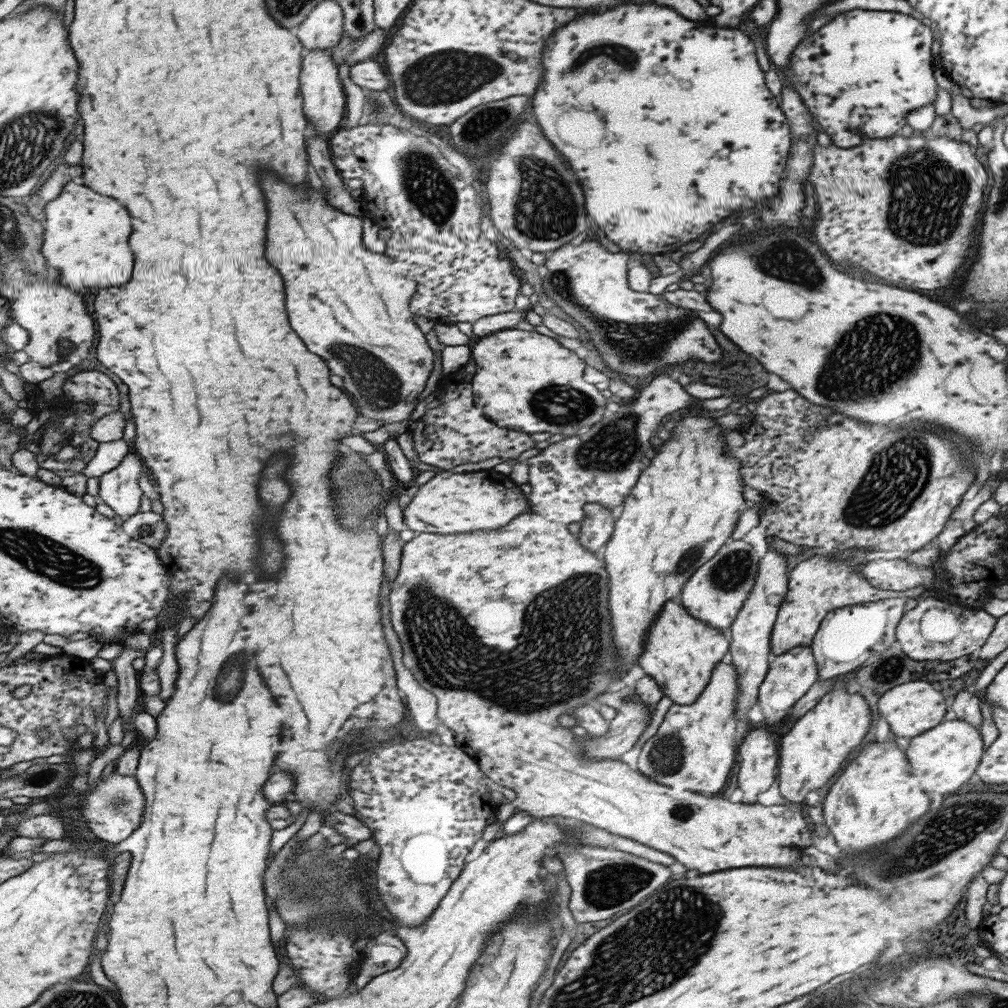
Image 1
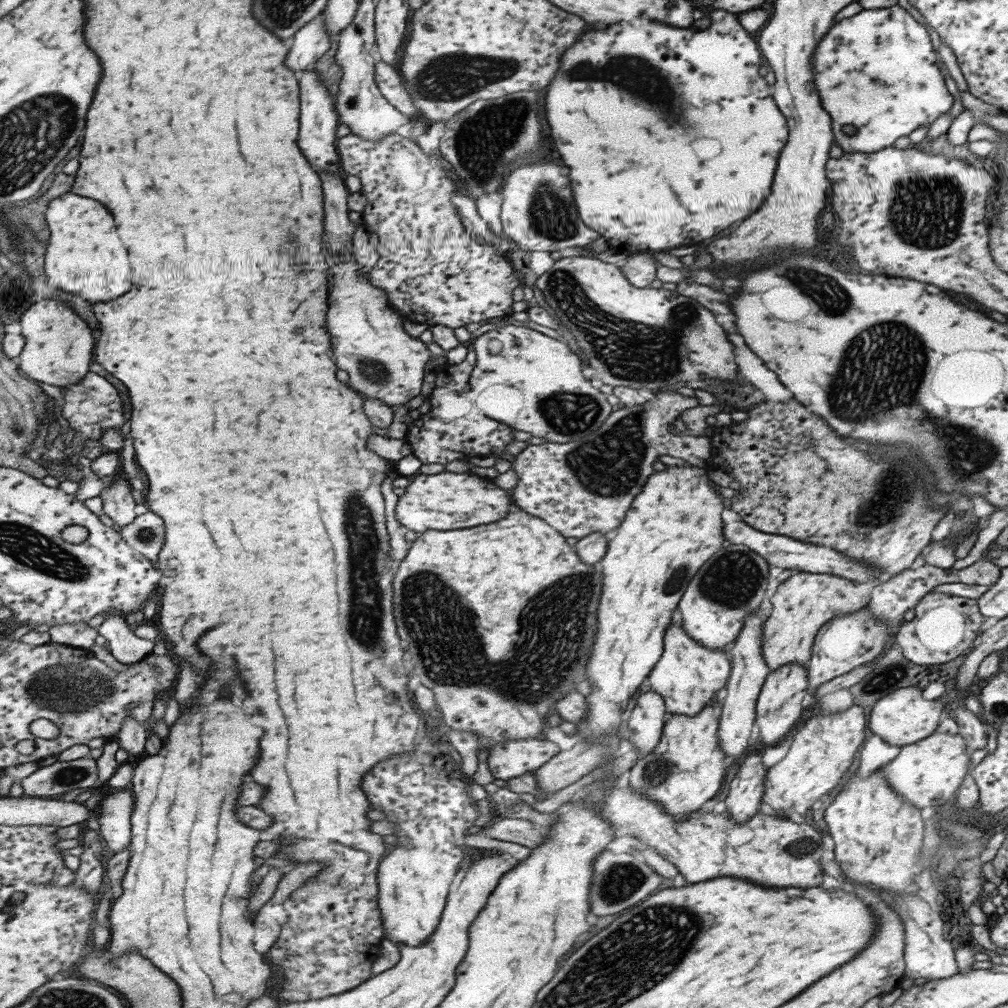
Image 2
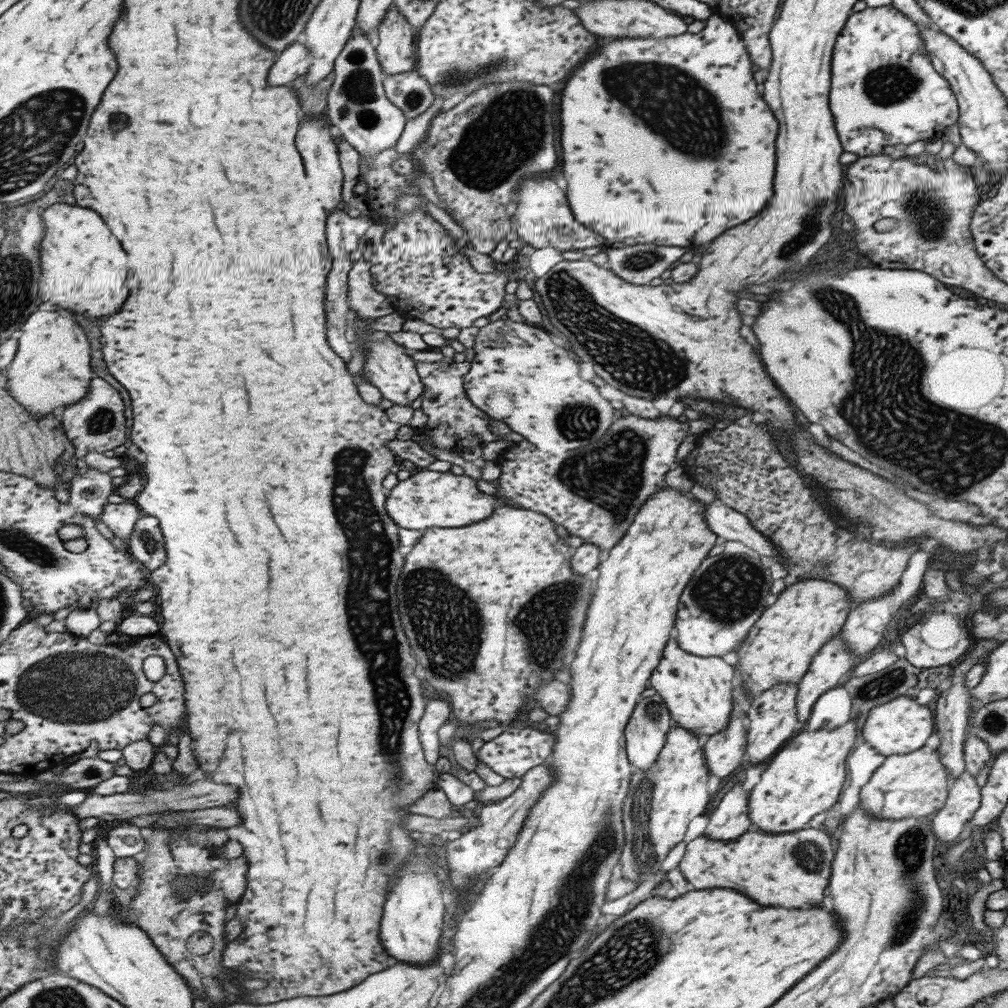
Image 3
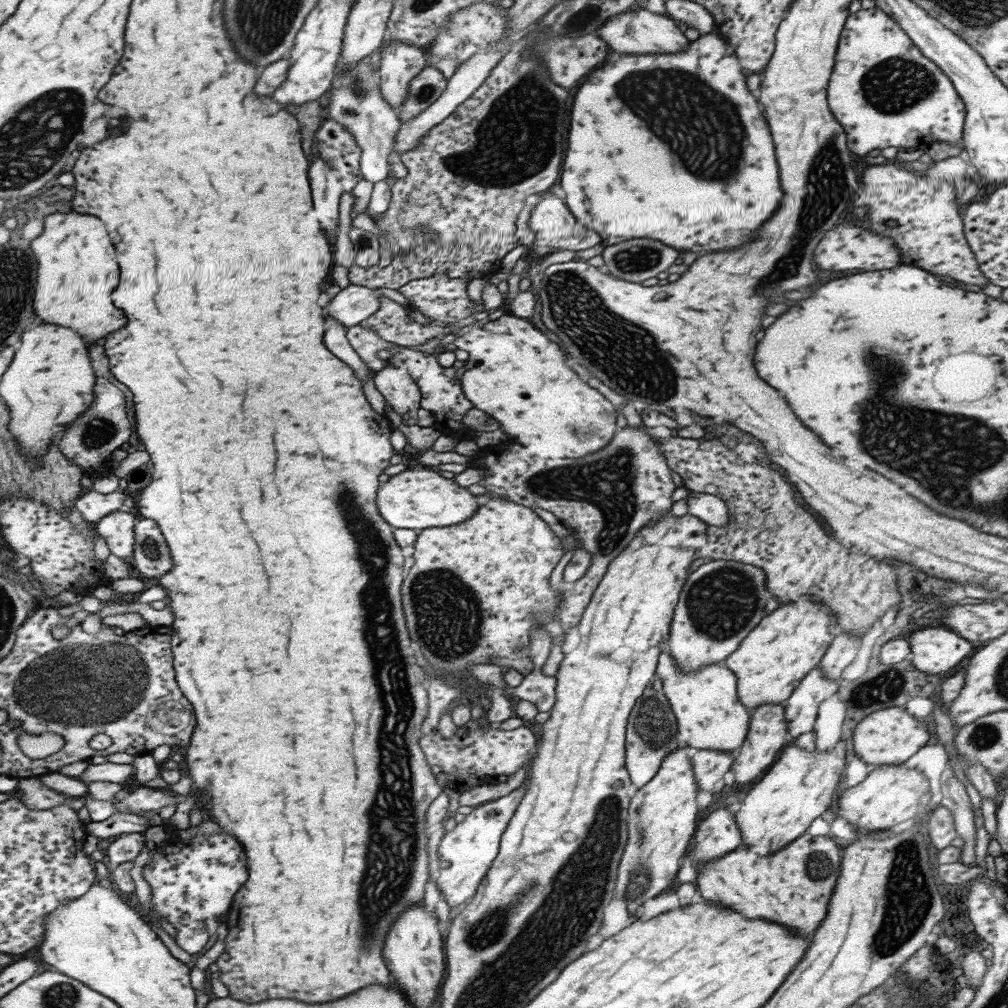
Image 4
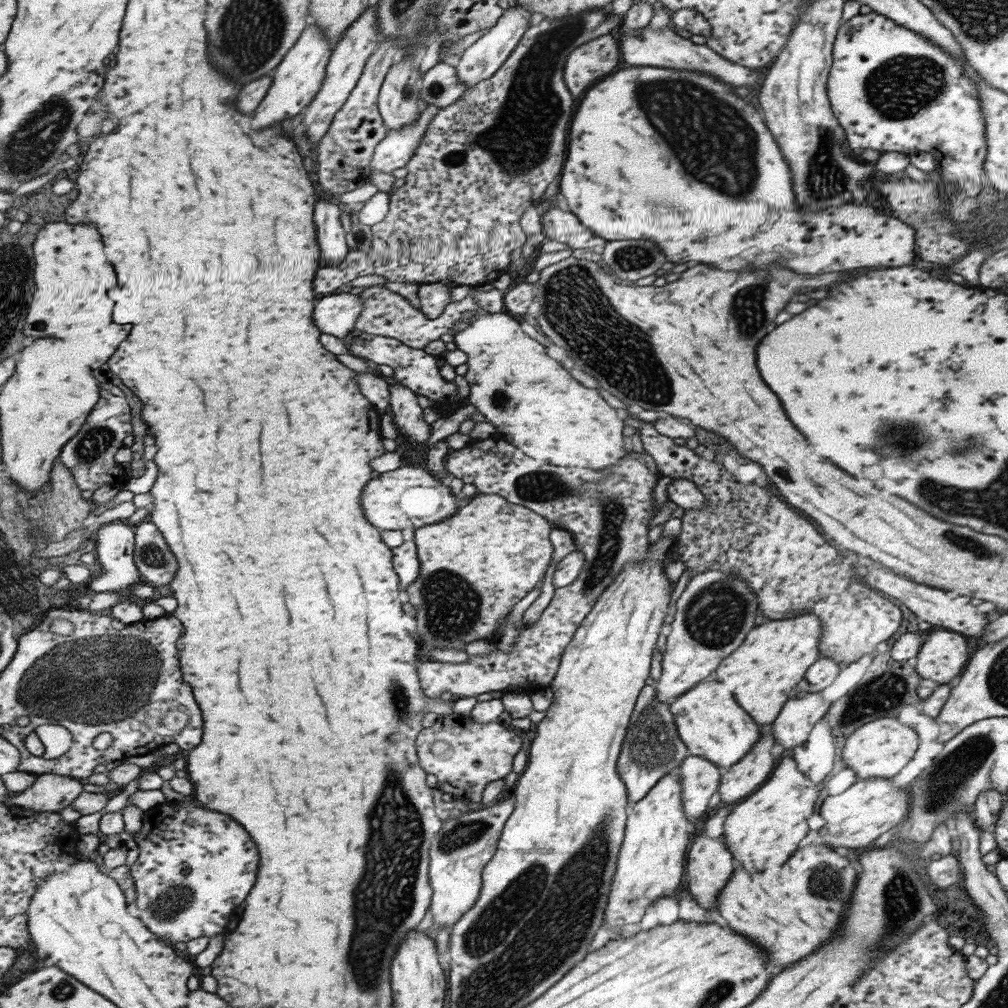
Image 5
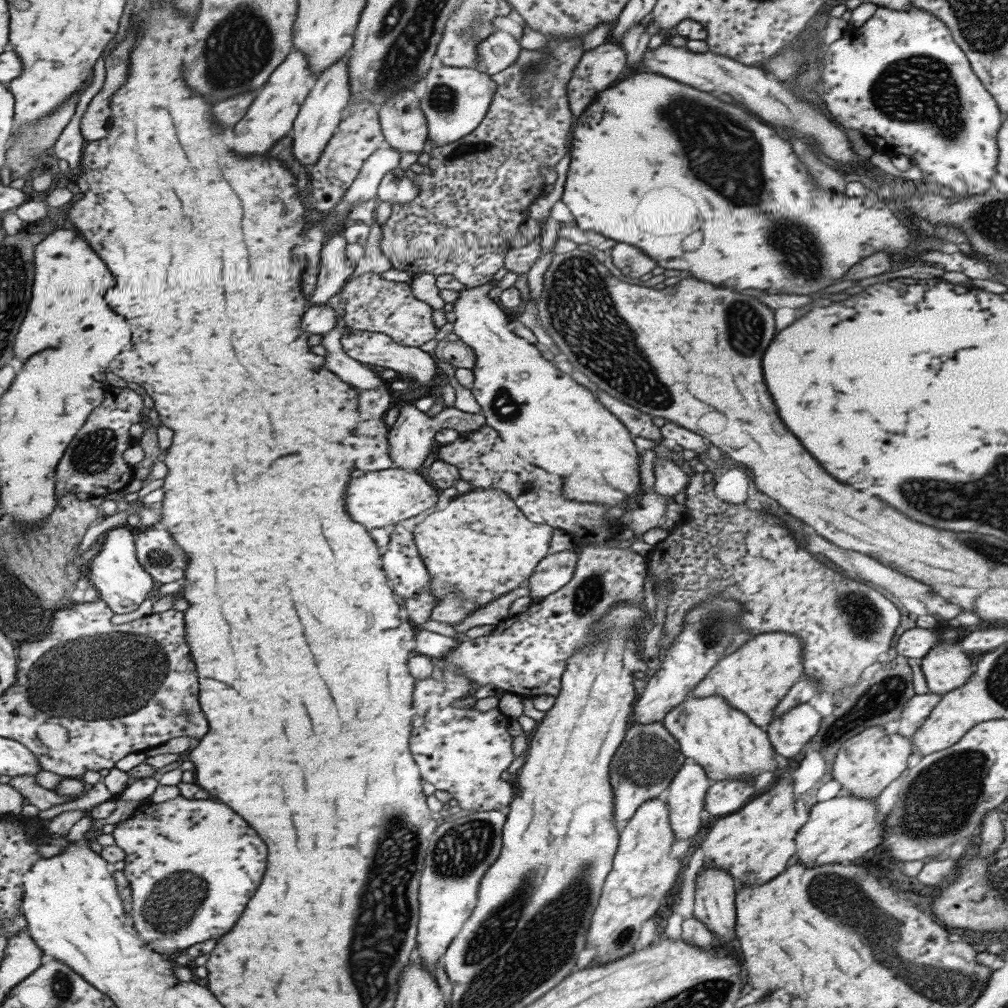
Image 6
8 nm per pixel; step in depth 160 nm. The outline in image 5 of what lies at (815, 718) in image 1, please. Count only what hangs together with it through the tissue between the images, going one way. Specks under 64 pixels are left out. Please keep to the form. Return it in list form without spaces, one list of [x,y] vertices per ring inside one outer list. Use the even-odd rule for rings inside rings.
[[[791,757],[778,758],[764,783],[749,794],[741,804],[737,804],[723,823],[721,836],[733,860],[737,860],[735,866],[745,866],[749,870],[769,870],[775,866],[780,867],[789,858],[791,850],[797,848],[799,840],[807,834],[808,826],[805,820],[807,816],[813,814],[813,804],[819,796],[821,786],[823,782],[814,783],[811,779],[807,779],[806,774],[797,768],[797,763]]]

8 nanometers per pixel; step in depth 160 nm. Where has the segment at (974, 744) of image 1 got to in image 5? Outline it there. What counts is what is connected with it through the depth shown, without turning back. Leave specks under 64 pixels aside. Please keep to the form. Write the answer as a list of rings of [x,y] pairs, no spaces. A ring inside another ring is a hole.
[[[871,777],[858,779],[840,794],[827,795],[819,806],[819,816],[825,820],[821,829],[822,844],[835,850],[838,846],[855,850],[865,848],[883,832],[903,822],[910,809],[907,787],[895,787],[891,779]]]

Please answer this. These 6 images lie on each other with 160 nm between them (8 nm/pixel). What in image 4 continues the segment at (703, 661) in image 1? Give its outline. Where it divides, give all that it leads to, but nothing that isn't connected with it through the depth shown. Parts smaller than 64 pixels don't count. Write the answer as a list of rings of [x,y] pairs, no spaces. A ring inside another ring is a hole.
[[[663,648],[659,653],[654,674],[661,679],[663,695],[675,717],[681,745],[726,753],[737,751],[747,734],[749,715],[739,702],[735,675],[726,667],[724,661],[685,673],[676,665],[670,652]]]

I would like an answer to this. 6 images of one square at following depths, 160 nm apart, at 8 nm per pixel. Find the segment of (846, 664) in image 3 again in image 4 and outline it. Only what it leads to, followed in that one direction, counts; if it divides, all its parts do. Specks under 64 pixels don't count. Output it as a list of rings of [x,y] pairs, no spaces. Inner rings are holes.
[[[819,667],[805,674],[783,702],[785,726],[791,738],[812,731],[817,705],[835,692],[839,692],[838,681],[827,678]]]

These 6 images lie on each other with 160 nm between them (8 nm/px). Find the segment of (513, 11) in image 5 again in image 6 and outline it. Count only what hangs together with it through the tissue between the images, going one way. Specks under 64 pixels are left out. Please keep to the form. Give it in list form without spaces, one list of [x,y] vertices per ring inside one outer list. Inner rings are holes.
[[[497,30],[478,46],[477,60],[471,67],[494,75],[509,68],[519,58],[521,51],[519,41],[509,32]]]

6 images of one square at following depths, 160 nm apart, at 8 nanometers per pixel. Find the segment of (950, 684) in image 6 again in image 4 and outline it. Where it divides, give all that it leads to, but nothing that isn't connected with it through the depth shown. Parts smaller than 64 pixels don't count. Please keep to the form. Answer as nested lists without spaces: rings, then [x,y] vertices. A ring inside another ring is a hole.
[[[924,626],[913,632],[907,641],[910,650],[907,663],[925,674],[947,674],[971,652],[970,641],[943,626]]]

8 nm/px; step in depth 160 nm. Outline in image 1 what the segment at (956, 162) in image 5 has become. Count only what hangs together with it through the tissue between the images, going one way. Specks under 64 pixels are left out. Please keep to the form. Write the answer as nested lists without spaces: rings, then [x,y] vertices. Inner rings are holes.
[[[853,9],[837,13],[816,32],[808,34],[791,51],[785,68],[778,70],[790,82],[820,131],[841,148],[857,146],[865,139],[898,134],[907,112],[933,106],[936,82],[929,47],[935,39],[924,20],[899,12]]]

